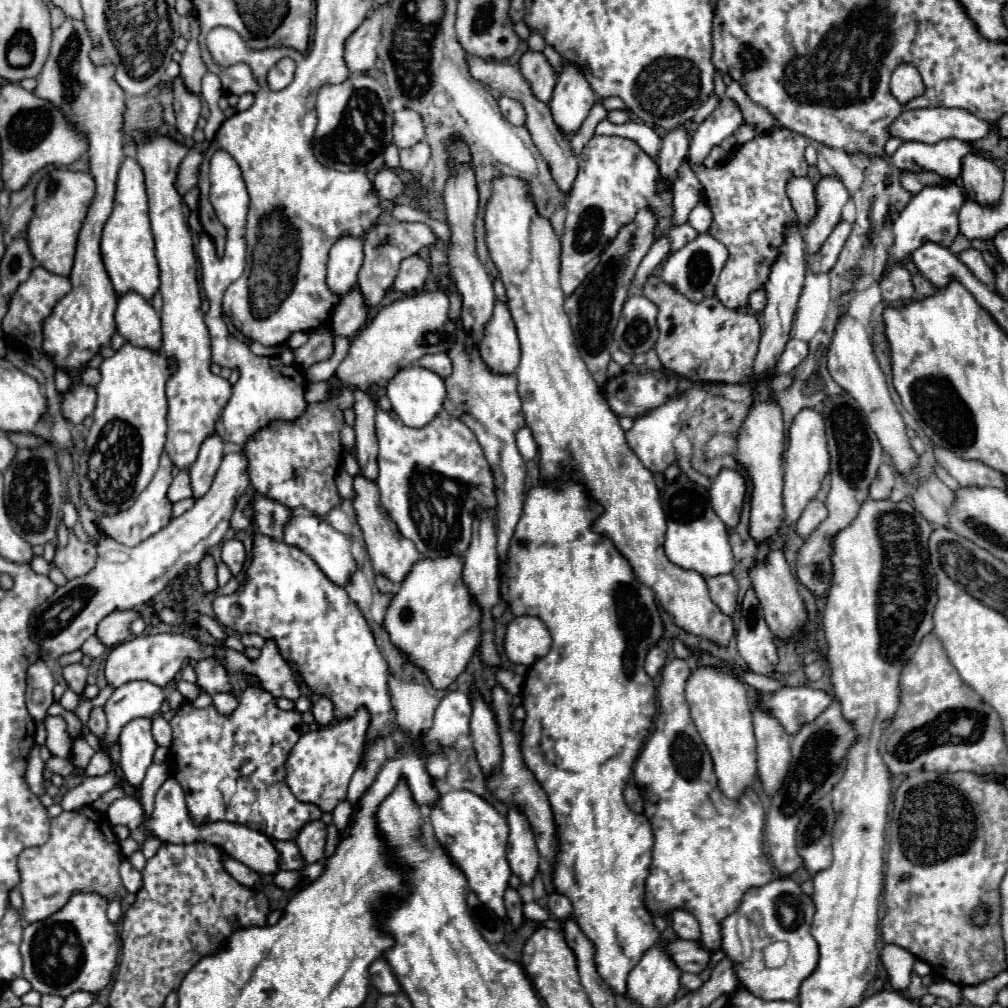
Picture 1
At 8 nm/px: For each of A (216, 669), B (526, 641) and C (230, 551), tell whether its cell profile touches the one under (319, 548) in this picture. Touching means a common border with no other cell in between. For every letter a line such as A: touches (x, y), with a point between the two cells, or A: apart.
A: apart
B: apart
C: apart

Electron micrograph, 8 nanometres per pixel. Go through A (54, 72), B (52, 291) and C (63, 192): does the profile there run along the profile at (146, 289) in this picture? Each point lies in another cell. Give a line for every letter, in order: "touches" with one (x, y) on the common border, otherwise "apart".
A: touches (103, 229)
B: apart
C: apart

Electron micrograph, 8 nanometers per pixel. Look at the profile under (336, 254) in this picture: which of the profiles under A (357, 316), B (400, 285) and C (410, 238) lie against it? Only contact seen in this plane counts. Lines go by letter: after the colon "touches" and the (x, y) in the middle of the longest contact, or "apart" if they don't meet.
A: touches (348, 290)
B: apart
C: touches (361, 261)

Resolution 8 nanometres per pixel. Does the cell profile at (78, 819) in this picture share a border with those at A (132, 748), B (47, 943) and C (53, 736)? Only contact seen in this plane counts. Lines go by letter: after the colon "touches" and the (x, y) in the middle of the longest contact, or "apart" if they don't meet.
A: apart
B: touches (67, 901)
C: apart

